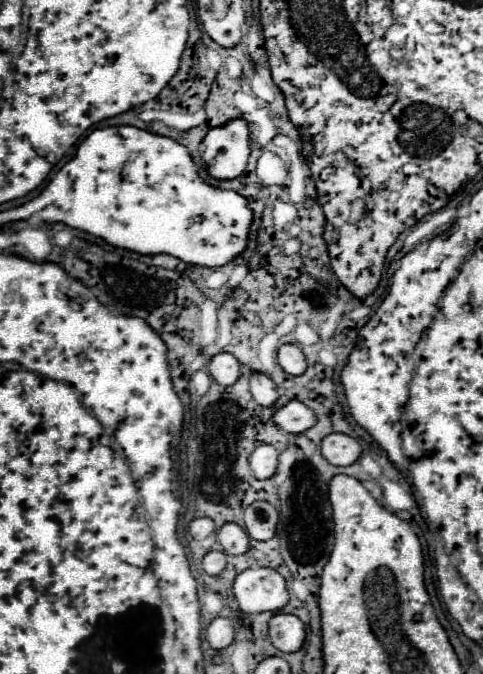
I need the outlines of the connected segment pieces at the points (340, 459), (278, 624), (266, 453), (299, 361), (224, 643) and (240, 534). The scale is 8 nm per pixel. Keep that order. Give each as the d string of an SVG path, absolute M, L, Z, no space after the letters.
M331 433L321 441L321 453L333 465L353 465L361 455L361 445L345 433Z
M277 613L269 621L269 639L283 653L299 651L305 641L305 625L295 615Z
M259 445L249 457L249 465L251 465L253 477L255 479L273 477L275 469L277 469L277 459L279 459L277 449L273 449L271 445Z
M283 345L279 349L279 365L289 375L303 375L307 369L307 359L297 345Z
M217 617L211 621L211 625L205 631L205 637L213 649L225 649L235 641L235 627L229 619Z
M225 523L217 533L223 551L229 555L243 555L249 551L249 535L237 523Z

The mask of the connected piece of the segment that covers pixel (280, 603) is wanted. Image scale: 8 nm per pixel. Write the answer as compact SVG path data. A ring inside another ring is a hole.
M267 567L247 569L241 575L237 575L233 583L233 593L241 611L245 613L275 613L289 603L285 579L275 569Z

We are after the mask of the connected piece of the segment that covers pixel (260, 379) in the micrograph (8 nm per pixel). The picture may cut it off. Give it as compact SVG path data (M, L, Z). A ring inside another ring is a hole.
M261 373L251 375L251 393L253 393L253 399L261 407L273 407L279 399L275 383L267 375L261 375Z

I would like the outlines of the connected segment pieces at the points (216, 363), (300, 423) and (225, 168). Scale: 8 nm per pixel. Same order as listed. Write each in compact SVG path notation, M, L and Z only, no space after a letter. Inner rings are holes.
M219 353L209 361L207 371L217 383L233 385L241 377L241 363L231 353Z
M293 399L289 401L285 407L281 407L275 415L273 421L277 423L277 427L281 427L283 431L297 431L303 433L307 429L311 429L317 423L315 413L301 401Z
M231 119L221 127L213 127L203 139L203 161L215 179L235 179L247 167L251 153L249 127L245 119Z

